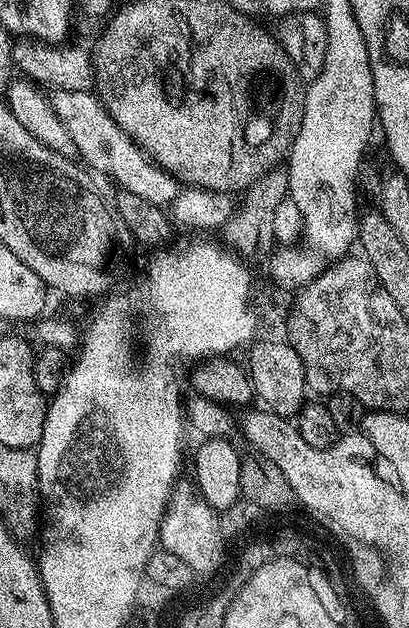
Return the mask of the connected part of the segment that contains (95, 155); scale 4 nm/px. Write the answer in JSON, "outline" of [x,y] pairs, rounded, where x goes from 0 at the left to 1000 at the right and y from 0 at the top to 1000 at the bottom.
{"outline":[[[215,143],[181,150],[139,146],[127,151],[125,161],[134,182],[154,191],[164,210],[174,210],[174,217],[183,221],[188,252],[220,272],[240,271],[242,275],[279,283],[293,301],[330,306],[330,312],[342,312],[350,318],[369,318],[369,325],[381,328],[403,331],[430,318],[438,307],[433,283],[386,263],[345,232],[325,225],[325,218],[269,185],[235,148]]]}

